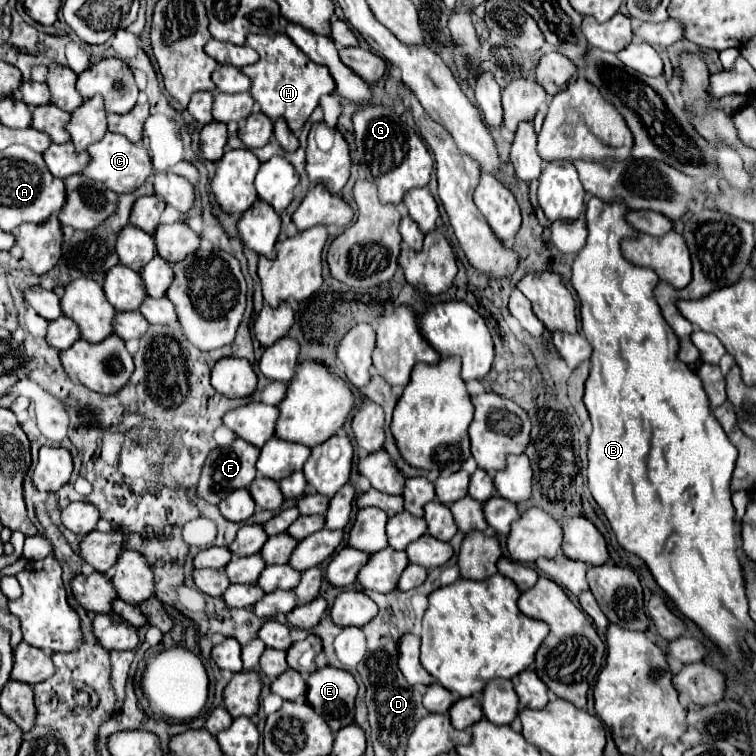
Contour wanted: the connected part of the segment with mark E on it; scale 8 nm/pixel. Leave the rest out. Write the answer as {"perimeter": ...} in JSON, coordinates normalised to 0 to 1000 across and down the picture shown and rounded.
{"perimeter":[[[426,882],[407,898],[407,930],[434,954],[439,967],[468,956],[471,919],[474,903],[460,888]]]}

